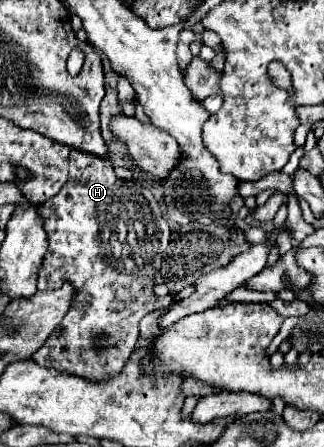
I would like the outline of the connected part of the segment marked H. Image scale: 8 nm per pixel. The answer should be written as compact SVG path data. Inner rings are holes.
M71 150L67 186L63 186L55 198L39 206L37 214L43 218L43 230L47 232L49 242L39 268L37 288L55 290L69 282L75 288L75 294L69 312L31 360L45 368L61 368L91 380L105 380L105 374L119 372L131 356L139 338L141 318L153 310L167 310L173 302L171 298L157 298L153 292L153 276L159 272L163 260L159 252L167 248L171 238L169 224L149 188L135 180L119 180L109 160L79 150ZM93 366L103 366L103 372L95 374Z

